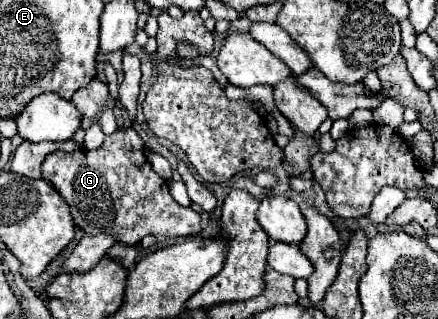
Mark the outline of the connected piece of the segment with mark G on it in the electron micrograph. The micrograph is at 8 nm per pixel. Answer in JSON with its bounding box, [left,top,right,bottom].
[42,128,200,246]

